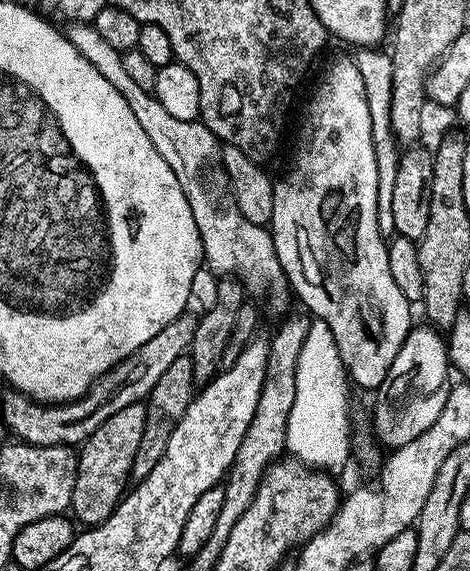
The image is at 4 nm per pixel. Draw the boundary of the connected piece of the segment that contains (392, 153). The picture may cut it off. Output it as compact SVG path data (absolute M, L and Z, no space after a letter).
M360 48L353 56L362 75L364 90L367 93L368 109L371 113L372 142L377 164L377 224L382 237L387 240L396 235L394 216L395 177L398 173L398 162L401 150L391 126L391 89L394 86L394 64L390 53L381 48Z

